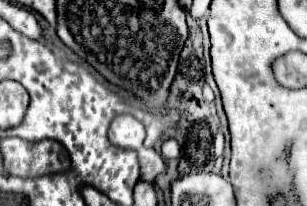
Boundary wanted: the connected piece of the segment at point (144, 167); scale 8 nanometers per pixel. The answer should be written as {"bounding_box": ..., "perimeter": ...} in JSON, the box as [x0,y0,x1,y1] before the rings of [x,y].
{"bounding_box":[139,148,165,180],"perimeter":[[[141,148],[139,150],[139,162],[141,162],[141,180],[153,180],[165,170],[165,162],[159,152],[153,148]]]}

